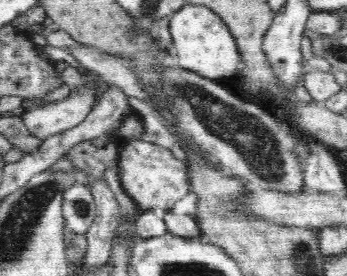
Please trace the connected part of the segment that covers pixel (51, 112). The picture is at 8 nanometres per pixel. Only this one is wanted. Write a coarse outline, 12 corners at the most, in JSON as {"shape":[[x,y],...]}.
{"shape":[[94,87],[46,107],[27,109],[23,122],[34,137],[48,137],[84,121]]}

